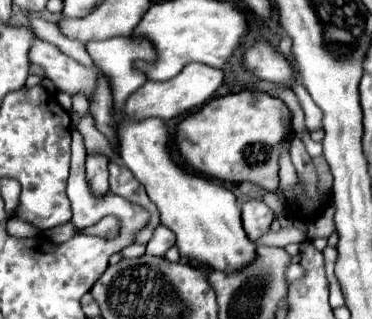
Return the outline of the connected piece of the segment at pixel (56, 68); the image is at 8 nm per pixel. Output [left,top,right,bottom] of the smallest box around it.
[29,40,97,102]

